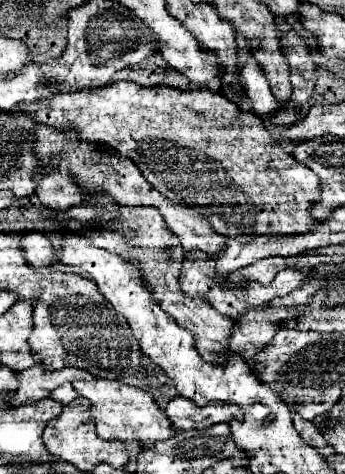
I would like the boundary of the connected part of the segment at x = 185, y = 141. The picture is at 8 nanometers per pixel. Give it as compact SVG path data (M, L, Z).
M121 80L121 82L109 82L101 88L95 88L95 90L69 90L69 92L55 92L51 94L49 98L43 98L43 100L35 100L35 102L21 102L21 112L27 114L29 118L33 118L37 124L45 124L45 126L51 126L55 130L75 130L75 134L81 138L81 140L87 140L87 142L101 142L101 144L107 144L111 146L113 150L117 150L119 154L131 158L137 168L141 170L141 174L145 176L145 180L155 188L159 190L161 194L165 194L169 200L173 202L181 202L181 204L197 204L195 208L201 208L203 216L207 218L207 222L213 226L213 230L217 234L227 234L227 236L239 236L243 232L247 234L301 234L301 232L311 232L313 230L313 224L315 220L309 216L309 204L311 202L317 202L319 200L319 178L315 176L313 170L309 170L307 166L303 166L301 162L297 162L291 154L285 152L285 148L273 140L273 136L269 134L269 130L265 128L263 120L259 116L255 116L253 112L247 112L247 110L241 110L237 104L233 104L231 100L227 100L223 94L217 94L217 92L211 92L211 90L189 90L189 92L183 92L183 90L177 90L177 88L169 88L169 86L139 86L135 82L127 82L127 80Z

